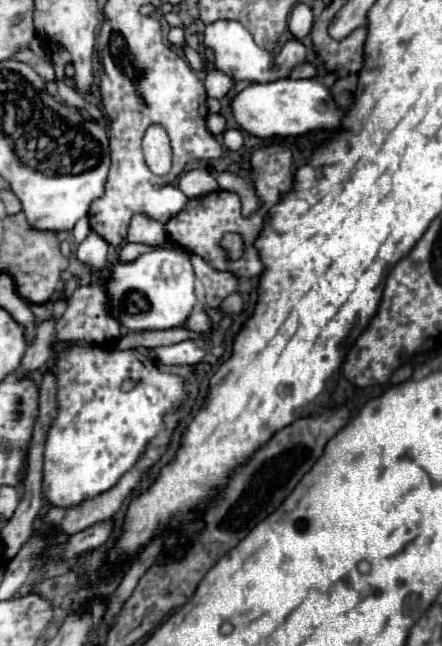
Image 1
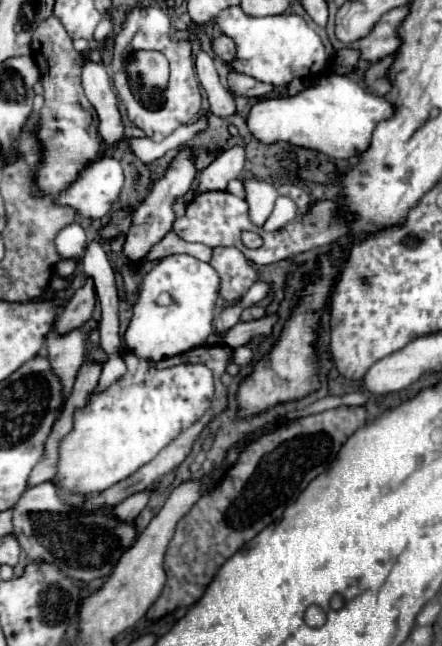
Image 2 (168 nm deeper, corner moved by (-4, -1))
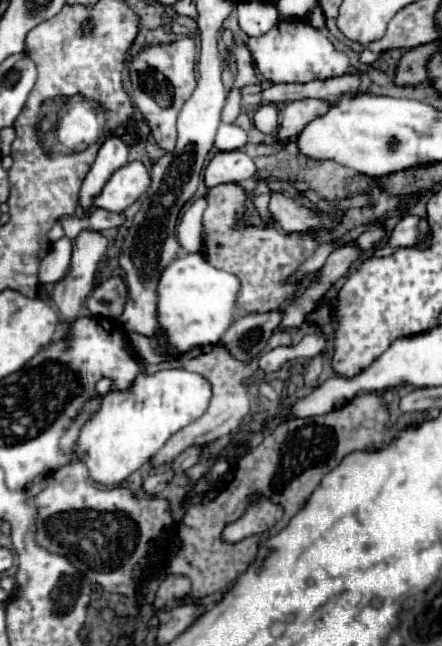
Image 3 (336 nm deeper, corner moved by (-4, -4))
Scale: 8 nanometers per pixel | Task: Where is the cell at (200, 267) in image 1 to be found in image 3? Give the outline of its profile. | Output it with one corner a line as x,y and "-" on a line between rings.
221,184
211,188
209,198
207,198
207,210
204,211
202,218
203,231
205,233
203,246
205,249
205,258
209,260
209,264
213,264
219,270
225,270
233,276
239,278
241,282
241,290
237,296
237,306
245,312
271,312
281,308
287,300
293,298
295,290
299,288
299,284
287,284
287,276
291,272
295,272
319,246
317,240
311,238
311,234
285,234
281,232
277,226
269,224
263,228
255,228
255,226
247,226
245,224
245,208
243,202
247,200
247,192
237,186
237,184

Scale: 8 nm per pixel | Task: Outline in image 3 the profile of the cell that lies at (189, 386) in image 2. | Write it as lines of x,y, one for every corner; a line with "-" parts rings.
161,370
155,374
139,372
129,390
111,392
103,398
99,412
85,422
79,432
79,448
89,448
83,462
93,482
101,486
117,486
129,474
139,470
151,456
181,428
201,418
209,408
211,386
205,376
187,370

